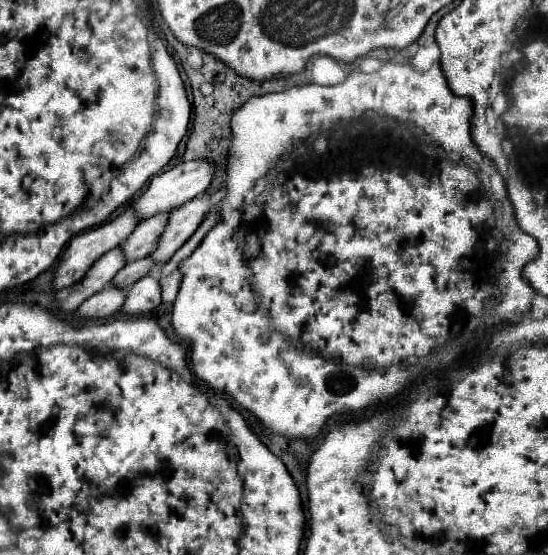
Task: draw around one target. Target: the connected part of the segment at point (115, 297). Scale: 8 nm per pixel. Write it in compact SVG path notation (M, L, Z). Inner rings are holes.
M107 286L101 292L93 294L91 298L87 298L83 302L83 306L79 306L79 318L109 318L113 316L117 310L121 310L123 302L125 302L125 288L117 288L117 286Z

